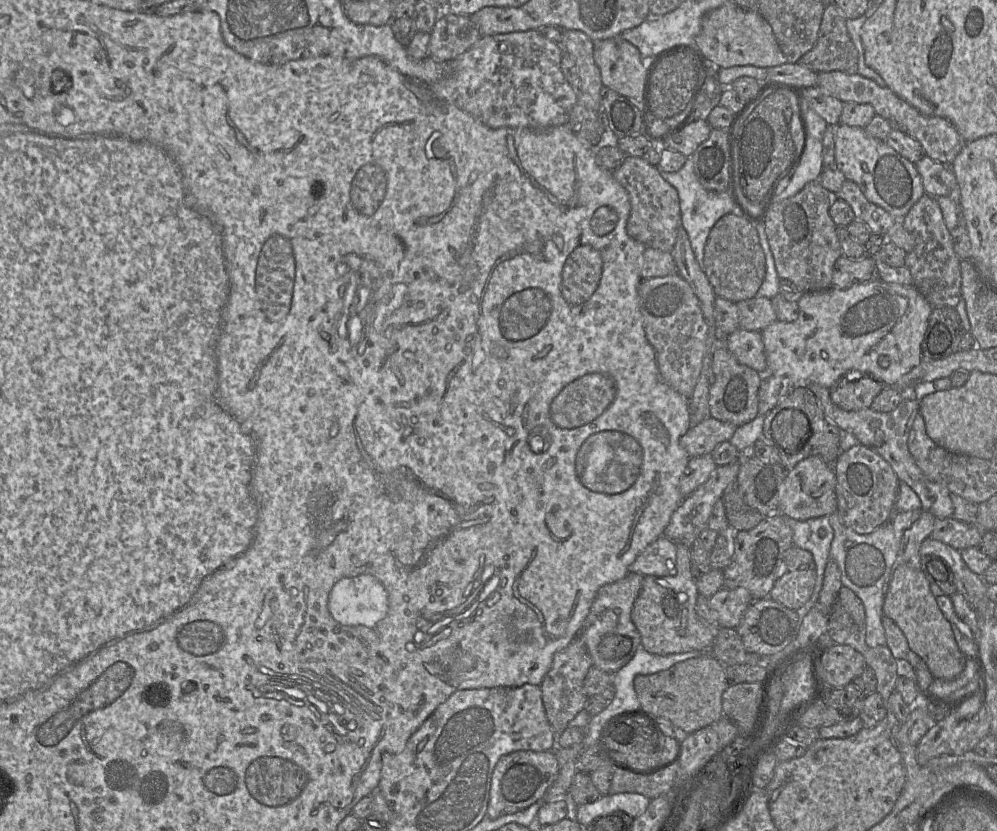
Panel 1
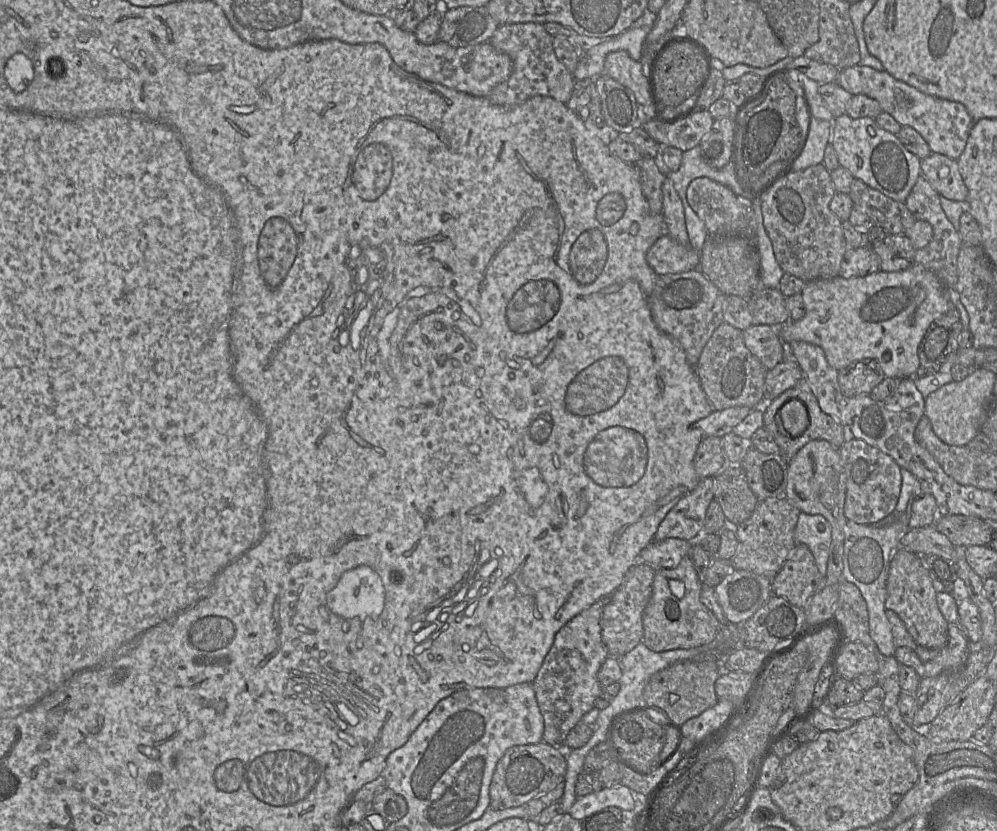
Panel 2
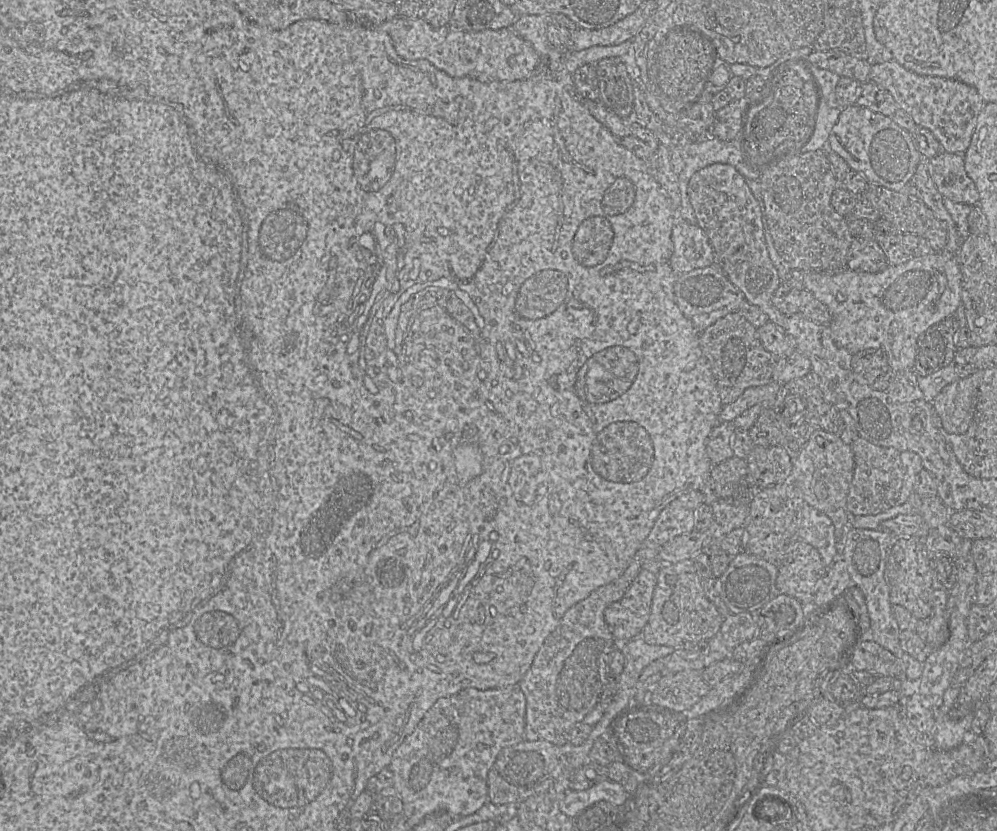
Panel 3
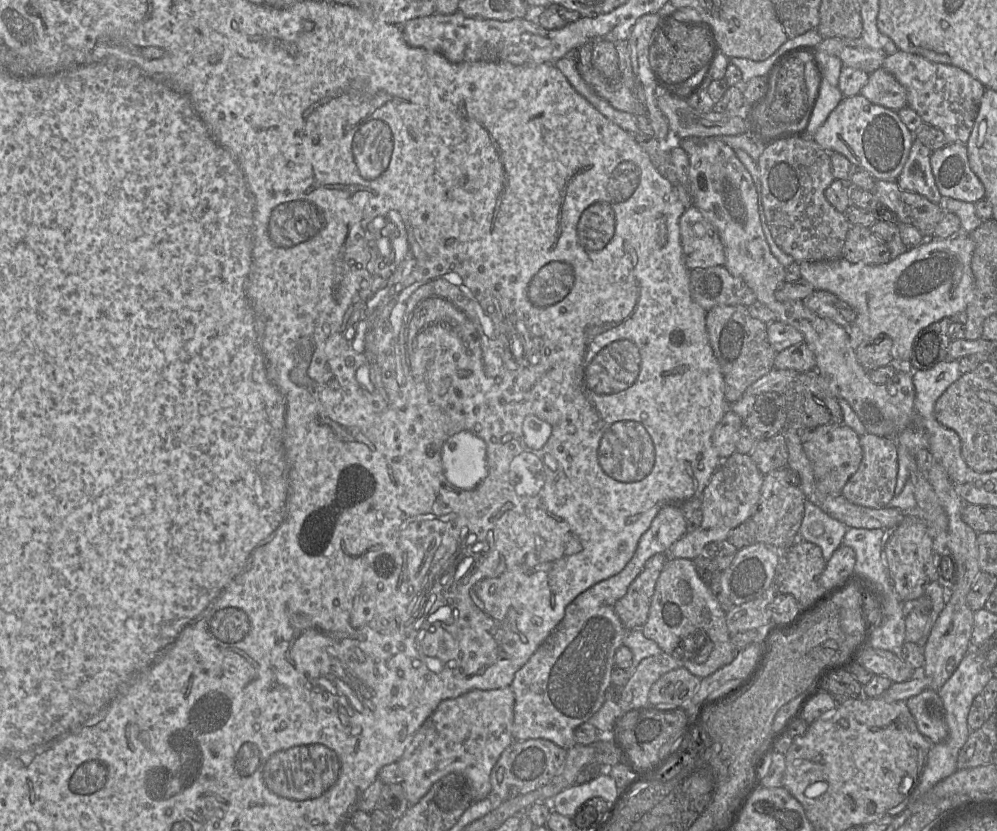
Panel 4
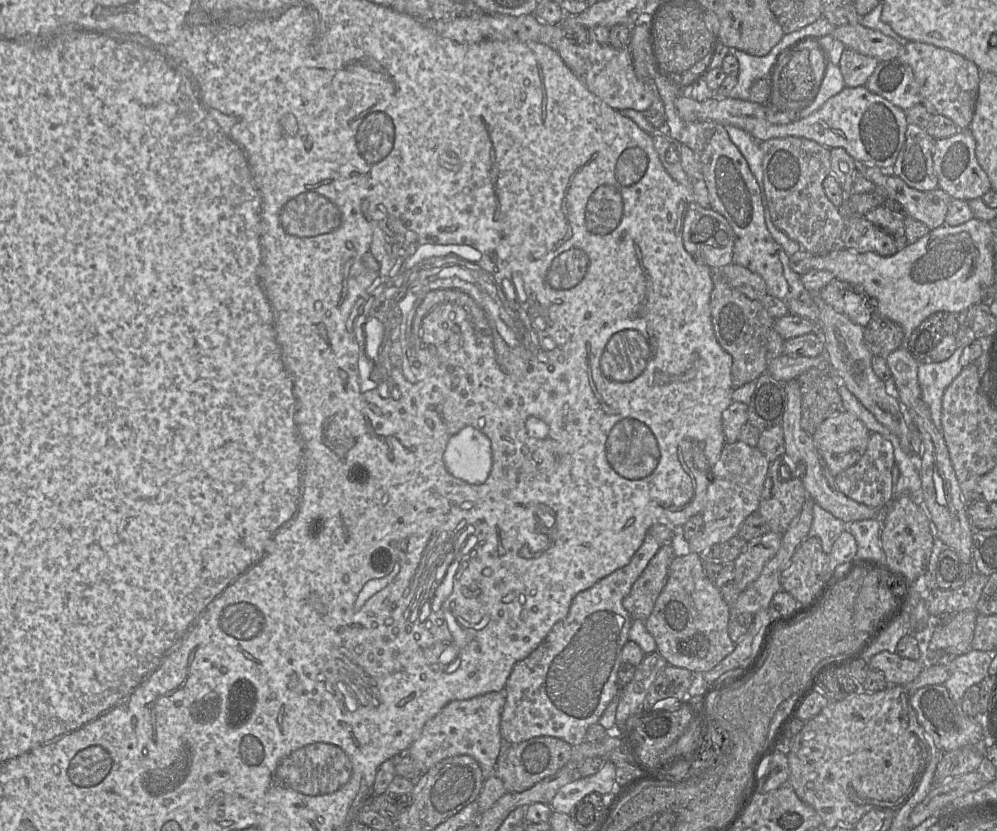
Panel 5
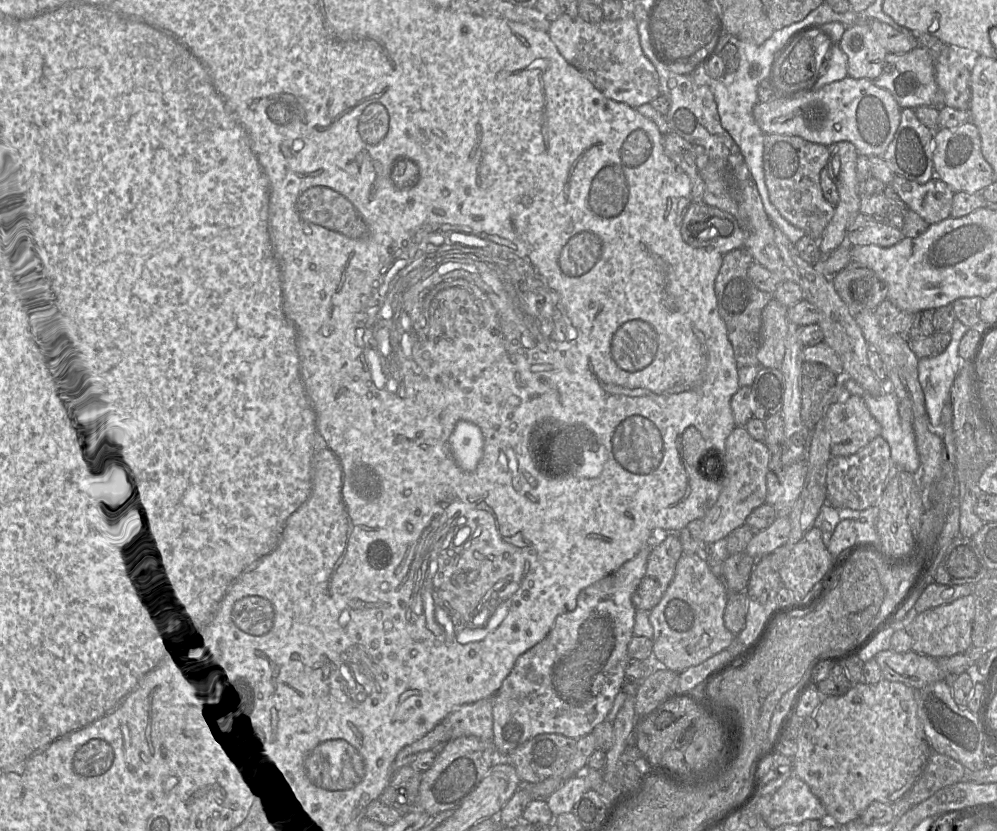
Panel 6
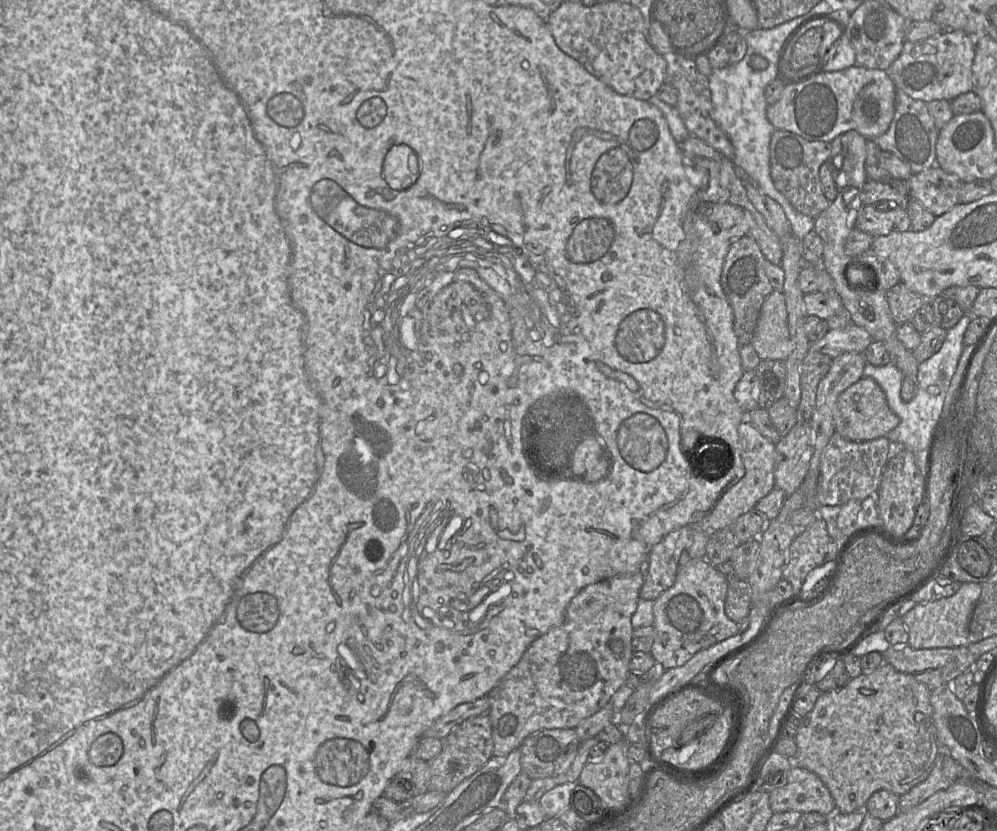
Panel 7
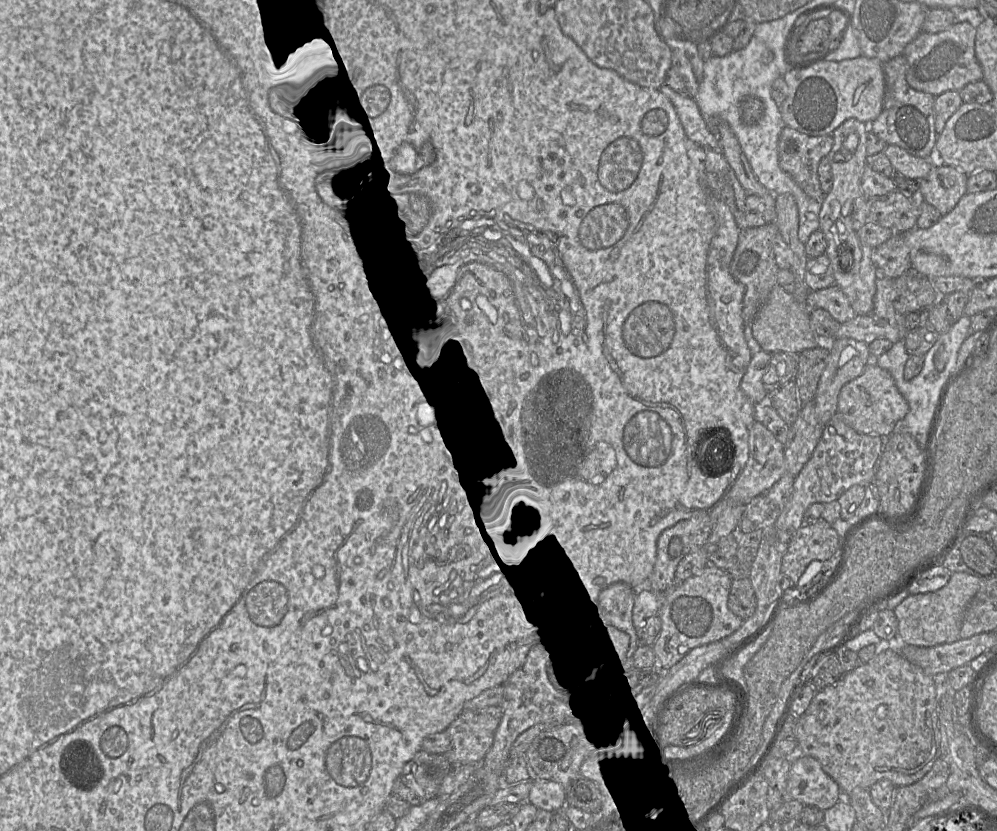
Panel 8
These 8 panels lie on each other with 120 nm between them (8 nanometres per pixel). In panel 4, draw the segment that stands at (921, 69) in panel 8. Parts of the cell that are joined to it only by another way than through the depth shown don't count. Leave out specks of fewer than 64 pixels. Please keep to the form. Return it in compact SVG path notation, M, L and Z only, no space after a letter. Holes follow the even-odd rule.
M883 67L870 74L860 94L871 103L896 112L907 106L906 89Z

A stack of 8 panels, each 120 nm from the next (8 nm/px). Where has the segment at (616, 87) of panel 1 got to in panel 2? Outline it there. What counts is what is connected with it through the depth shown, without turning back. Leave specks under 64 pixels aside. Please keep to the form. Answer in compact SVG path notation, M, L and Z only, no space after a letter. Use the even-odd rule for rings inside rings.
M624 51L611 52L606 56L604 73L630 89L639 104L639 124L656 117L651 103L645 69L640 61L633 60Z

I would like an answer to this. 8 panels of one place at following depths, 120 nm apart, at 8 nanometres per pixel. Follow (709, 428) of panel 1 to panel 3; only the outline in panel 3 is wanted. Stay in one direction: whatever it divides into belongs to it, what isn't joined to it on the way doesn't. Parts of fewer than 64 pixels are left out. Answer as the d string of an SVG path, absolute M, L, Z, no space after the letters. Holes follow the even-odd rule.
M772 380L766 385L747 388L734 402L722 407L719 421L734 421L735 418L756 404L766 406L767 403L773 402L781 386L780 383Z

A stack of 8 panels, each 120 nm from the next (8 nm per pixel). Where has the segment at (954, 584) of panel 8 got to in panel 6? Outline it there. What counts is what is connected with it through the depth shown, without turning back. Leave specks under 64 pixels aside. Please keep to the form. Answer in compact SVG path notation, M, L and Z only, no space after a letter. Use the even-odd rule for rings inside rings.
M975 595L961 597L950 604L928 609L918 614L909 625L913 638L912 650L933 658L951 657L972 647L971 635L975 617Z

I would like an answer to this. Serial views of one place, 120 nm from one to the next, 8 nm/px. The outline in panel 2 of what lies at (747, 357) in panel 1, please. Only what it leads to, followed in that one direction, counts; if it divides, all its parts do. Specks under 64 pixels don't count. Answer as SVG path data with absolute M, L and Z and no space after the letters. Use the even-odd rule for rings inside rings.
M752 325L743 331L744 343L767 370L773 369L785 358L785 344L776 328L769 325Z

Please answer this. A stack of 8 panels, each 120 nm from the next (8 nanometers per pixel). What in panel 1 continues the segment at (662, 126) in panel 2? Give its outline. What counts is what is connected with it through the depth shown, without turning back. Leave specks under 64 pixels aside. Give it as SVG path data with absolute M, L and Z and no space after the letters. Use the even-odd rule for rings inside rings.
M707 120L685 122L666 140L665 147L686 157L691 156L697 147L709 138L711 129Z

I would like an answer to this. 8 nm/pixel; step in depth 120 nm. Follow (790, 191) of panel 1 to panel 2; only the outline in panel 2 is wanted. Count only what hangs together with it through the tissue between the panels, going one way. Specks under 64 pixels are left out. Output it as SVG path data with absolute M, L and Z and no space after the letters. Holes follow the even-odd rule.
M812 117L806 143L801 154L794 161L791 171L801 171L823 163L825 149L830 143L831 132L832 121Z

